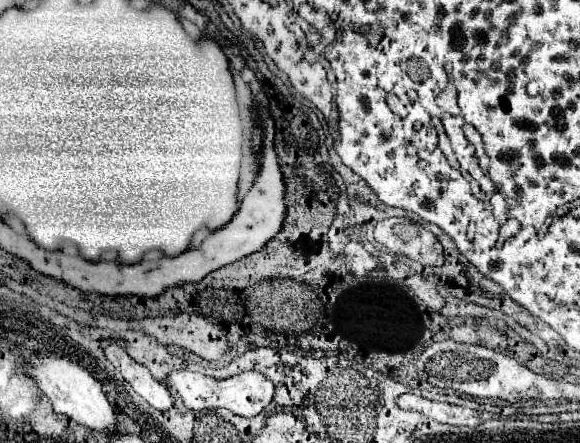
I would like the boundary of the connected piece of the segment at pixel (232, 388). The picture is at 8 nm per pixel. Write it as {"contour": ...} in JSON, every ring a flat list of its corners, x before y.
{"contour":[[176,371,168,377,168,383,178,391,178,395,182,397,184,405,188,409,194,411,204,411,204,409,228,409,234,415,240,417,256,417,272,399,276,393,274,383,264,377,258,371,248,371,248,373,240,373,234,377,228,377,224,381,206,377,202,373,192,373,192,371]]}

